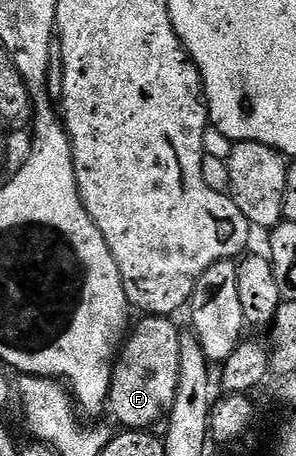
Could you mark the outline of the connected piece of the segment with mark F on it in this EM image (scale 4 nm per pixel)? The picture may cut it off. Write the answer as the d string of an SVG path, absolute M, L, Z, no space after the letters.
M145 318L145 321L128 333L127 339L120 345L119 355L113 365L113 381L109 387L108 411L113 411L115 419L125 430L145 430L157 419L164 417L173 406L175 387L175 332L169 318Z

